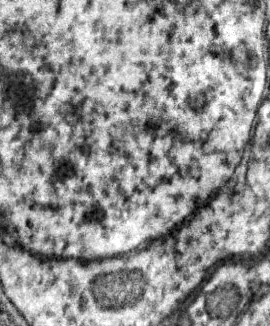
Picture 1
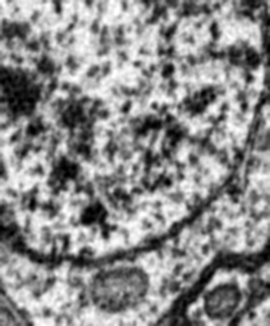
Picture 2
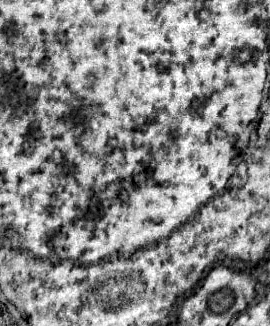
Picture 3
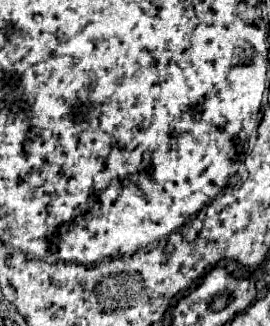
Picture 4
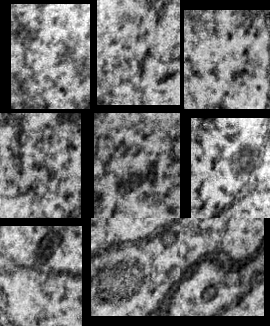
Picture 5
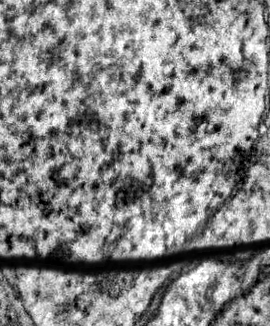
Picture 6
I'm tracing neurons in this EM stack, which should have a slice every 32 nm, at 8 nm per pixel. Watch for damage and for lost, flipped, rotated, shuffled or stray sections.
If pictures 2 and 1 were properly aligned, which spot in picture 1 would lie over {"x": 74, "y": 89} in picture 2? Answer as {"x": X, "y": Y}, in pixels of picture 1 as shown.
{"x": 74, "y": 89}

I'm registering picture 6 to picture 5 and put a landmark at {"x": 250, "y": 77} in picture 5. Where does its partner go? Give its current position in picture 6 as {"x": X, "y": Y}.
{"x": 248, "y": 75}

